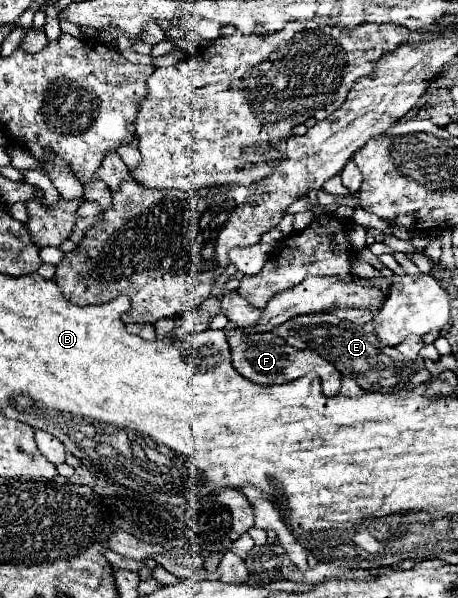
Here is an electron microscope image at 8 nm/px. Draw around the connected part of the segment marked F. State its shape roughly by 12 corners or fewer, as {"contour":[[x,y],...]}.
{"contour":[[224,329],[232,365],[260,385],[320,373],[336,395],[340,373],[274,333]]}

